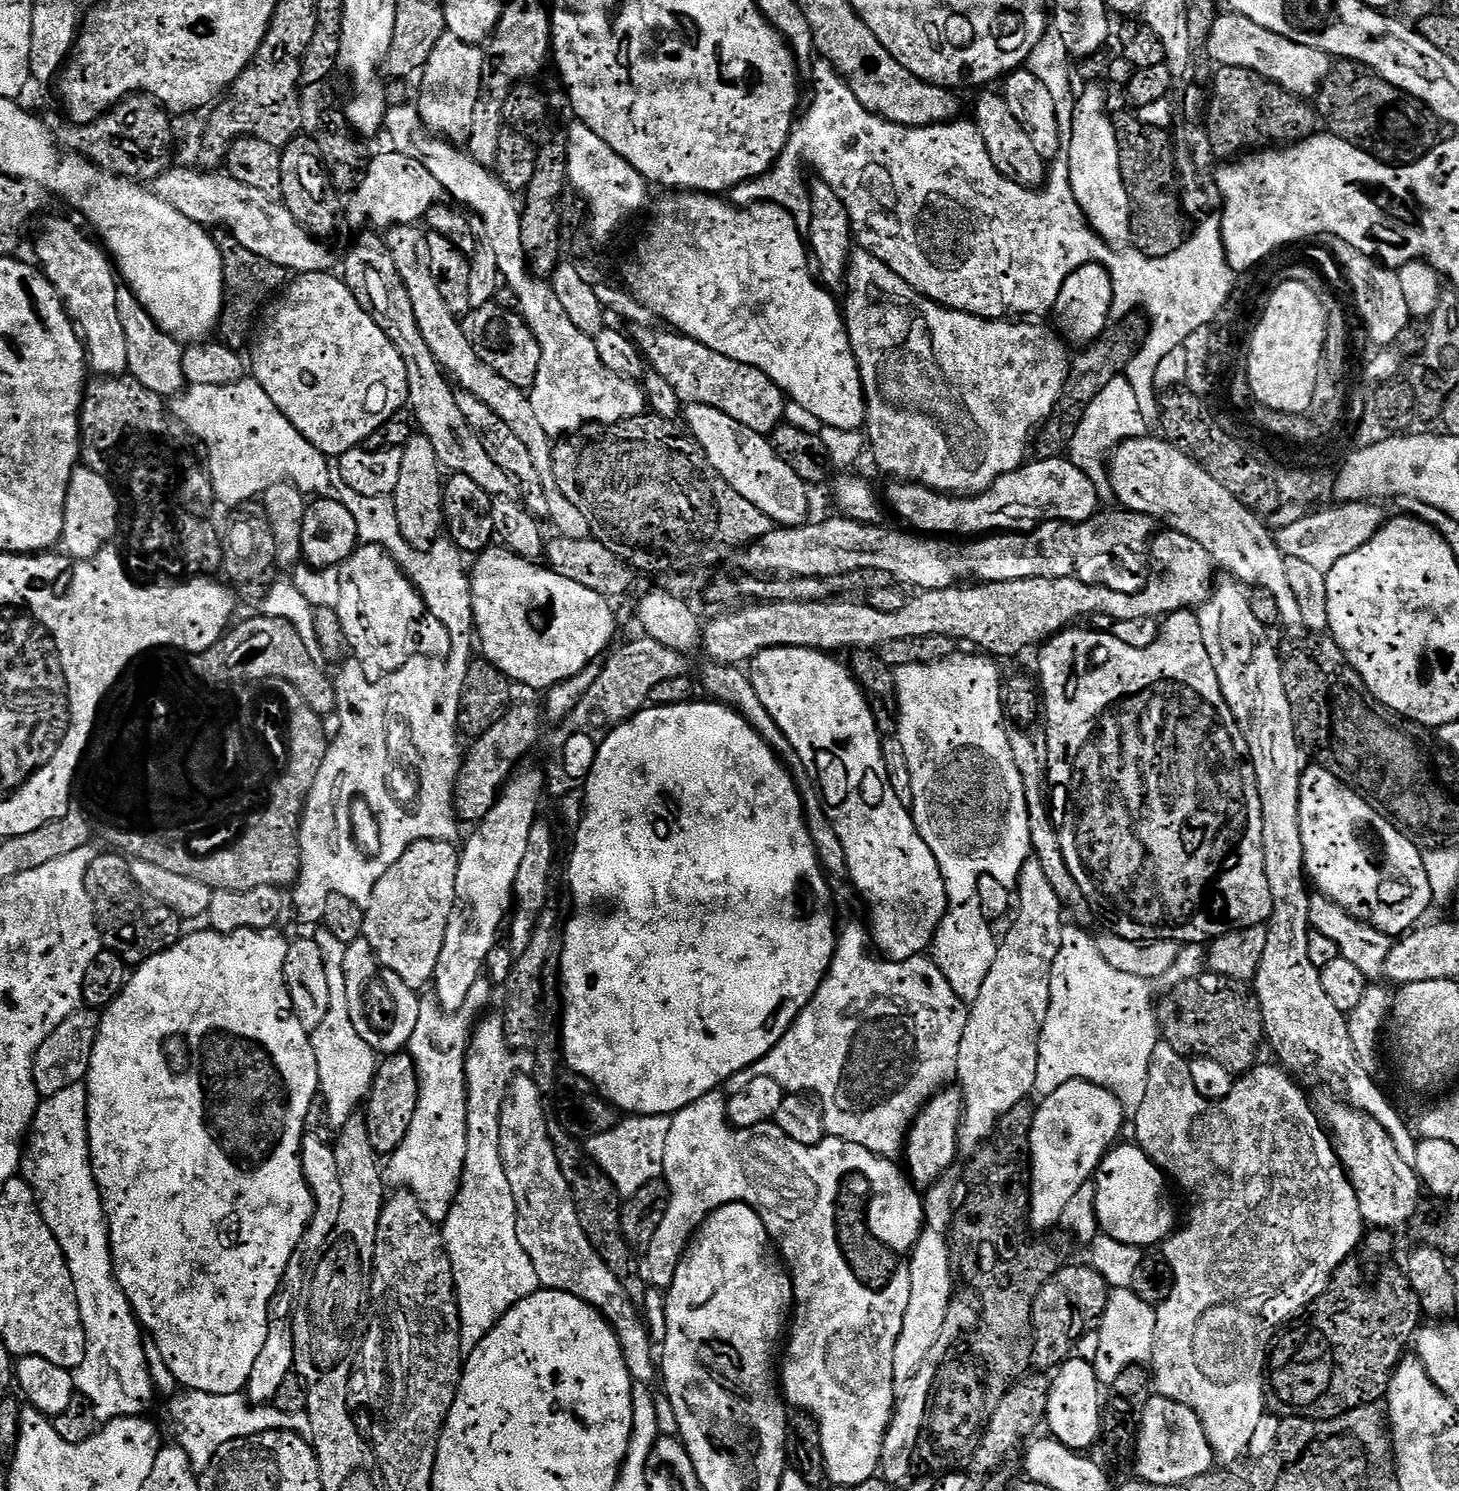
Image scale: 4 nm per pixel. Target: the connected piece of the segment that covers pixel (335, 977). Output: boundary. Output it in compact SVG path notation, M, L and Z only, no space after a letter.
M331 935L322 940L324 961L328 967L330 982L330 1006L326 1010L326 1018L322 1018L322 1026L311 1029L314 1058L318 1062L318 1078L320 1079L319 1095L324 1096L324 1104L328 1107L328 1120L340 1130L351 1116L357 1115L356 1108L368 1099L368 1091L372 1088L372 1079L376 1076L378 1054L354 1030L354 1022L350 1022L350 1002L346 998L346 970L344 969L345 945Z

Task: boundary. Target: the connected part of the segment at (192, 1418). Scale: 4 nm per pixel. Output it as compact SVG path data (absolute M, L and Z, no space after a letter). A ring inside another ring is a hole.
M184 1390L179 1394L173 1395L169 1400L172 1401L168 1404L168 1420L172 1423L172 1436L176 1439L173 1441L175 1441L182 1450L186 1450L186 1454L192 1463L192 1470L197 1474L203 1472L206 1466L210 1466L214 1454L218 1454L221 1446L231 1440L237 1440L243 1436L253 1436L259 1432L279 1432L281 1430L297 1432L299 1436L305 1438L311 1437L312 1435L312 1427L310 1426L310 1418L308 1417L307 1411L300 1410L300 1412L288 1413L283 1412L280 1408L272 1408L276 1406L269 1406L268 1404L255 1405L240 1394L235 1396L219 1396L218 1394Z

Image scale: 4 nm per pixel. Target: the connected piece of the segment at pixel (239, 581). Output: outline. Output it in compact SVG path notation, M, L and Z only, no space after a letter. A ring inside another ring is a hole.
M255 499L233 507L230 514L232 517L228 520L228 529L225 527L222 532L224 541L222 572L223 575L228 575L229 581L227 580L227 583L241 597L244 595L246 599L256 602L278 576L276 551L274 550L274 530L270 530L270 518L266 518L263 503L257 502Z

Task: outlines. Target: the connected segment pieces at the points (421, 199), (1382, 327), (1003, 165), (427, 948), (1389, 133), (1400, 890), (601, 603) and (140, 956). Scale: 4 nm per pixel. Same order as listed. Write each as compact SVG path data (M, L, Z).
M387 150L381 156L373 155L364 174L364 180L351 197L352 208L364 220L376 228L387 230L398 224L416 224L427 217L435 204L445 199L442 182L414 158L395 150Z
M1338 239L1331 241L1332 252L1336 255L1338 263L1344 267L1348 275L1348 284L1352 287L1352 296L1356 299L1356 308L1364 319L1364 328L1376 346L1392 346L1392 343L1404 332L1404 327L1410 321L1410 313L1406 306L1406 298L1402 294L1402 282L1399 271L1385 268L1383 264L1362 254L1362 250L1354 250L1350 242Z
M984 90L980 97L976 100L976 117L974 123L976 130L979 132L982 142L986 146L986 152L990 154L991 161L994 162L995 168L1008 181L1022 185L1024 188L1033 190L1039 189L1047 179L1048 164L1034 147L1034 142L1030 142L1030 134L1026 134L1026 130L1018 122L1018 118L1014 118L1014 114L1010 114L1010 106L1005 102L1003 95L999 91L988 92L992 90Z
M446 840L414 842L414 846L378 878L368 895L363 935L372 944L379 963L387 971L398 974L406 986L423 990L433 983L454 906L459 865L460 854L455 843Z
M1351 58L1333 63L1332 72L1314 97L1314 107L1331 135L1358 146L1358 150L1384 164L1413 164L1442 139L1442 122L1421 100L1390 86L1377 72Z
M1319 766L1311 767L1312 768L1305 767L1300 773L1300 833L1302 834L1302 850L1304 851L1304 870L1311 887L1315 889L1319 895L1332 900L1342 910L1348 912L1356 919L1364 920L1366 923L1372 924L1377 930L1386 932L1393 938L1415 929L1417 925L1425 919L1423 916L1427 914L1428 907L1433 907L1434 904L1421 849L1416 849L1415 846L1407 840L1409 837L1405 835L1389 817L1385 816L1375 804L1369 802L1365 797L1361 796L1360 793L1348 787L1348 785L1340 781L1334 774L1330 774L1330 770Z
M491 546L479 553L475 557L476 565L470 568L474 632L478 637L479 651L480 648L484 651L481 652L483 659L509 681L541 690L561 684L595 665L595 660L599 661L609 651L608 643L616 632L616 616L612 613L610 600L581 583L564 578L548 566L539 568L539 563L515 556L507 547L499 547Z
M108 850L98 854L88 867L86 886L96 909L100 935L107 951L124 957L129 965L139 966L151 956L173 948L180 939L181 917L166 906L154 902L137 886L132 877L131 863L123 855Z

